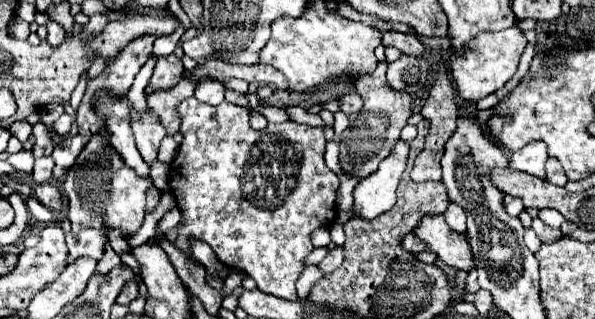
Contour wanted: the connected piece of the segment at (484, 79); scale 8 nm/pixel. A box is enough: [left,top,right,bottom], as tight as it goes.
[447,27,527,101]

